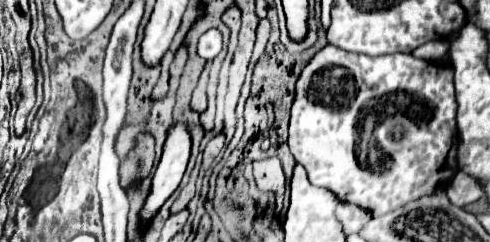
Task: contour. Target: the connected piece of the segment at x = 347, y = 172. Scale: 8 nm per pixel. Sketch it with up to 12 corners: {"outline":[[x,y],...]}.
{"outline":[[328,44],[288,144],[382,216],[458,172],[452,68]]}

